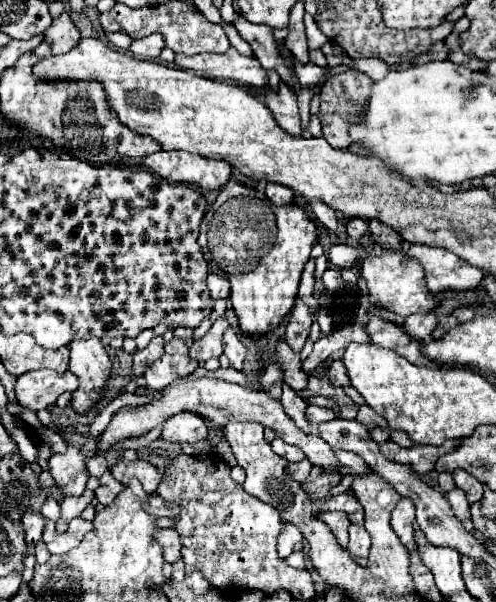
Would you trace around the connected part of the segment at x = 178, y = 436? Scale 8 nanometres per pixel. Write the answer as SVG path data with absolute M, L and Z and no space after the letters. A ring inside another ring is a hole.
M177 413L165 419L159 439L169 441L169 443L195 443L195 441L205 439L207 431L209 427L199 415Z

